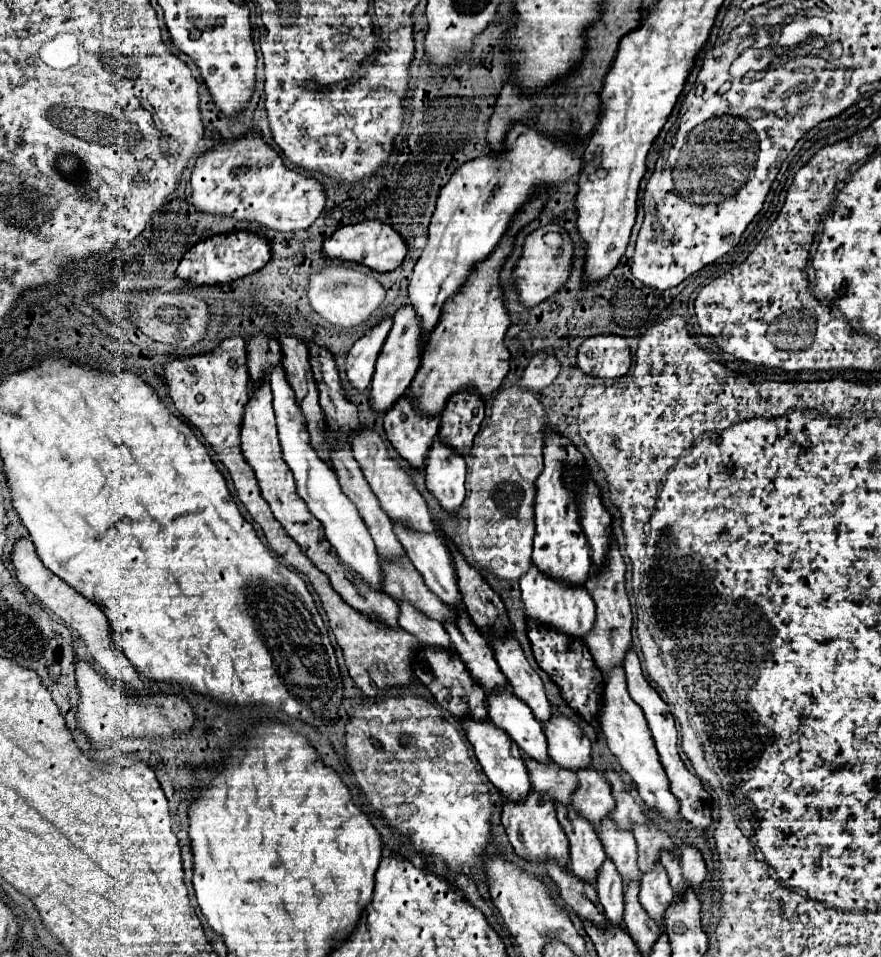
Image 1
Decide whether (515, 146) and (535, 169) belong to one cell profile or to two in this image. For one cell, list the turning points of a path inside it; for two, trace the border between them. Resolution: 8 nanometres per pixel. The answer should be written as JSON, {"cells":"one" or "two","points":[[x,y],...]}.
{"cells":"one","points":[[530,155]]}

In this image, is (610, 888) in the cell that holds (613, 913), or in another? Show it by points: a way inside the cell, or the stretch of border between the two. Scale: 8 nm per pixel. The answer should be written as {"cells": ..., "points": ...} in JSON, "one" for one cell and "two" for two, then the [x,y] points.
{"cells":"one","points":[[605,899]]}

